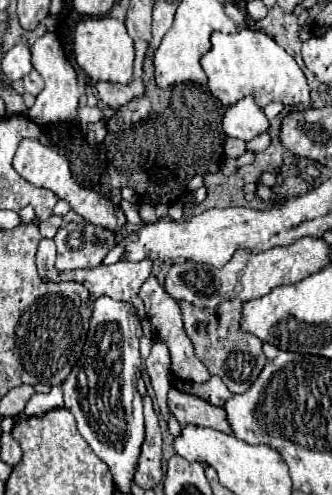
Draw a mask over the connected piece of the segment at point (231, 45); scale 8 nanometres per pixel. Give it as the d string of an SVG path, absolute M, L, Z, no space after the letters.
M239 29L231 35L215 31L211 35L211 49L203 55L201 65L209 77L209 91L225 107L247 95L253 95L259 107L271 101L283 103L285 107L309 105L309 85L303 71L295 59L263 31Z

